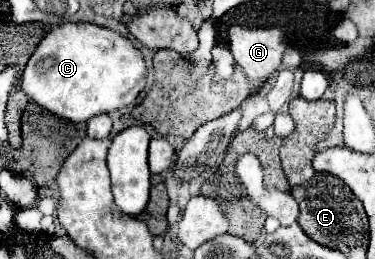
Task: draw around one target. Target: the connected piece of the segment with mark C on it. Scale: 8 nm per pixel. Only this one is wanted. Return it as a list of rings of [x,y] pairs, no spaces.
[[[64,23],[52,29],[38,43],[36,51],[24,67],[20,87],[28,95],[28,99],[36,101],[50,113],[74,123],[82,123],[90,121],[94,115],[110,113],[134,103],[140,91],[146,87],[146,63],[134,43],[118,31],[94,23]]]

